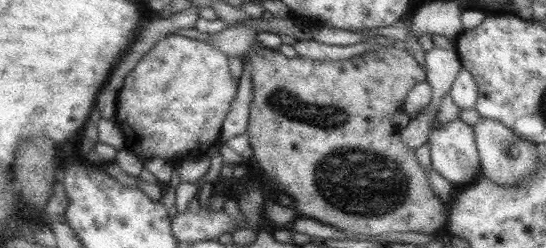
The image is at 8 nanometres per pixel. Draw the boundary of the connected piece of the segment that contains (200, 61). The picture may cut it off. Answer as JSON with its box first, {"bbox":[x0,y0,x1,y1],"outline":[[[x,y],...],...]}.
{"bbox":[114,34,238,163],"outline":[[[168,34],[139,60],[129,72],[118,93],[114,120],[123,133],[125,148],[134,152],[143,162],[162,158],[170,163],[191,160],[207,154],[220,141],[222,124],[236,97],[238,82],[231,76],[229,57],[207,41],[179,34]]]}

